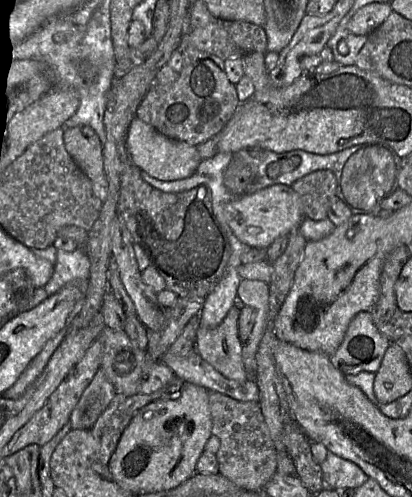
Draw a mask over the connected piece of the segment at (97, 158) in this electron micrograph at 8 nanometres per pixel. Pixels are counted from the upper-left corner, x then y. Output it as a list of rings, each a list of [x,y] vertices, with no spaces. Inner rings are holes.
[[[89,126],[65,129],[63,141],[67,153],[92,181],[104,174],[104,158],[100,140]]]

